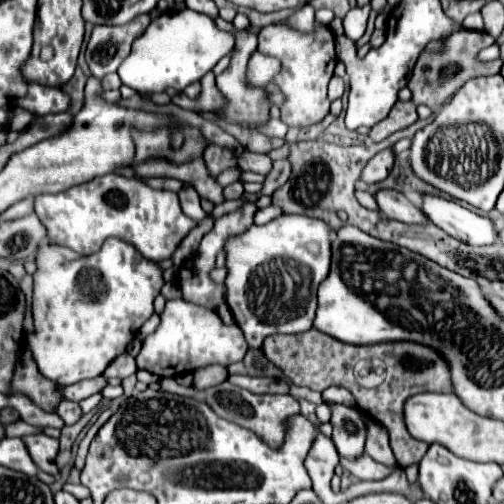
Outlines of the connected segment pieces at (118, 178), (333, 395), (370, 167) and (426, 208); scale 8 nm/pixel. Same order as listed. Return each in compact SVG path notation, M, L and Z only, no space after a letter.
M118 173L102 175L58 195L40 193L34 197L34 213L46 227L46 241L52 245L68 247L78 255L92 255L104 239L118 237L134 245L150 261L170 259L178 243L198 225L198 221L184 215L174 191L158 191L140 179Z
M328 387L326 391L322 391L322 399L326 403L340 403L340 405L354 405L354 397L342 389L342 387Z
M384 149L366 163L366 167L362 169L360 181L380 183L380 181L384 181L388 177L392 165L394 165L394 153L392 153L392 149Z
M426 195L422 211L436 227L440 227L442 231L446 231L462 243L484 247L494 245L498 241L494 223L488 217L482 217L476 211L466 209L456 201Z

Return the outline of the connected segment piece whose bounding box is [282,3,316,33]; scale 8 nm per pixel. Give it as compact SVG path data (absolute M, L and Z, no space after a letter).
M307 3L282 22L294 27L294 29L298 29L298 31L310 33L316 27L315 10L310 3Z

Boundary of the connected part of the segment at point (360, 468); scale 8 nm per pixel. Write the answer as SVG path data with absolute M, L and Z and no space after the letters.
M362 455L358 459L349 460L344 457L340 458L340 463L336 469L335 474L341 476L343 469L349 471L352 475L356 475L358 479L368 479L368 481L378 481L378 479L384 479L388 477L392 471L398 469L398 465L382 465L374 459L370 459L370 455Z

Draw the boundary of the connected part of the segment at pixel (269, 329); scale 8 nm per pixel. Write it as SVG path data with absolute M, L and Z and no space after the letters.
M280 215L266 225L252 225L242 235L226 243L226 287L230 287L228 307L242 329L250 349L260 349L262 341L274 333L304 333L312 329L312 321L318 305L318 285L328 277L332 241L330 227L322 219L310 219L302 215Z

